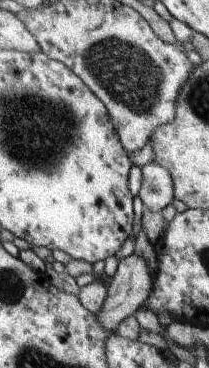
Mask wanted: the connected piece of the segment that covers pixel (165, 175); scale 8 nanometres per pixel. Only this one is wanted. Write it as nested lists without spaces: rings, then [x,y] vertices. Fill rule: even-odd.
[[[155,161],[141,167],[143,180],[139,196],[148,210],[162,212],[174,200],[174,182],[171,173]]]

